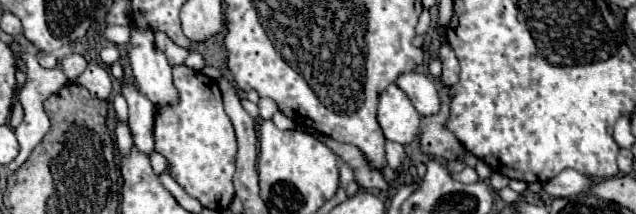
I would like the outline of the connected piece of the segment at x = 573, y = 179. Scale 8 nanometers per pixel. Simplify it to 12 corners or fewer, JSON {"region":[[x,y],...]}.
{"region":[[562,170],[544,184],[556,198],[584,192],[590,178],[574,170]]}

